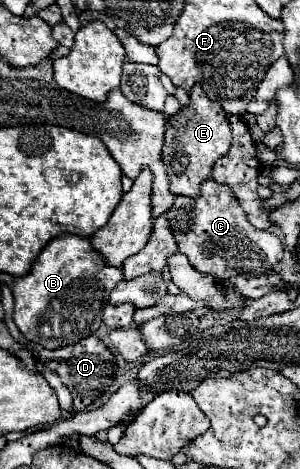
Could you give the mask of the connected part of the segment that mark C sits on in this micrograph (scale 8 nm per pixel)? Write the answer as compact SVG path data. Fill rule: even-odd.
M213 180L203 182L199 198L185 200L185 196L177 196L171 212L165 216L171 220L171 228L175 228L179 252L185 254L189 264L201 274L211 274L219 280L235 276L267 276L283 258L281 238L275 232L253 228L247 216L243 216L243 208L239 208L235 196L231 196L231 190Z

